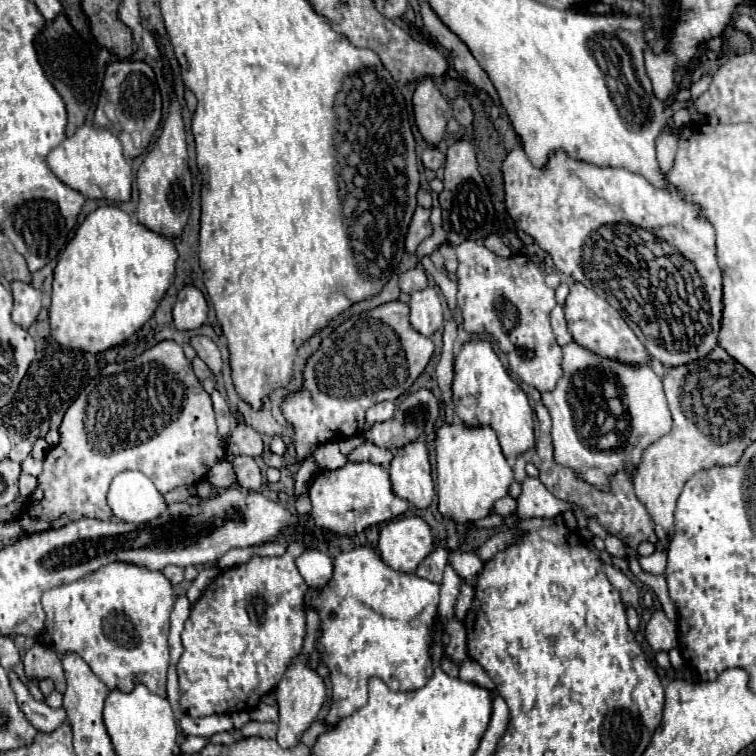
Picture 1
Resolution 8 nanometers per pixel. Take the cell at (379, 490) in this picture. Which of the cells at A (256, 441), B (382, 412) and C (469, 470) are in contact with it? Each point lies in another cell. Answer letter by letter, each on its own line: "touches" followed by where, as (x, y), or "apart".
A: apart
B: apart
C: apart

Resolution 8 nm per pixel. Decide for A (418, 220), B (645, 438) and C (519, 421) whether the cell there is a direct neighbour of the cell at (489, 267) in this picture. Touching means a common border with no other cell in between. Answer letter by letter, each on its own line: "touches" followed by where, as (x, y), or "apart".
A: apart
B: touches (562, 372)
C: touches (512, 374)

